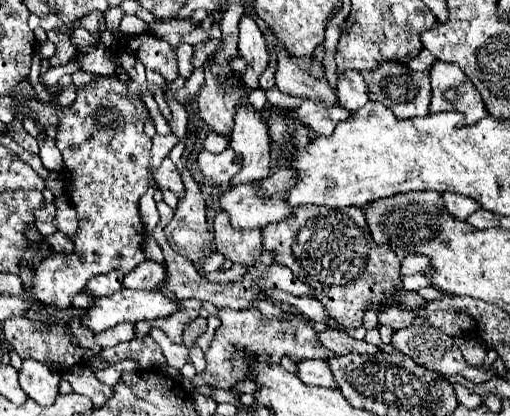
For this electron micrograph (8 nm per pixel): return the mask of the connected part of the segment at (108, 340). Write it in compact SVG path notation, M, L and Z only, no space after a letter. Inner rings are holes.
M117 324L101 334L97 334L97 344L101 348L109 348L109 346L115 346L119 342L125 342L125 340L131 340L135 336L135 330L133 330L133 324Z

